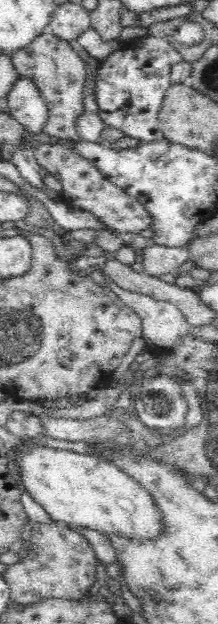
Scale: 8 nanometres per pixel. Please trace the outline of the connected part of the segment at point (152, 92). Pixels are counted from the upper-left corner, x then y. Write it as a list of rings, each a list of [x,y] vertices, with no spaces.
[[[144,36],[122,43],[117,51],[100,61],[96,82],[96,103],[104,127],[120,129],[125,136],[138,140],[161,141],[164,133],[158,128],[164,95],[172,84],[172,67],[183,58],[172,40]]]

